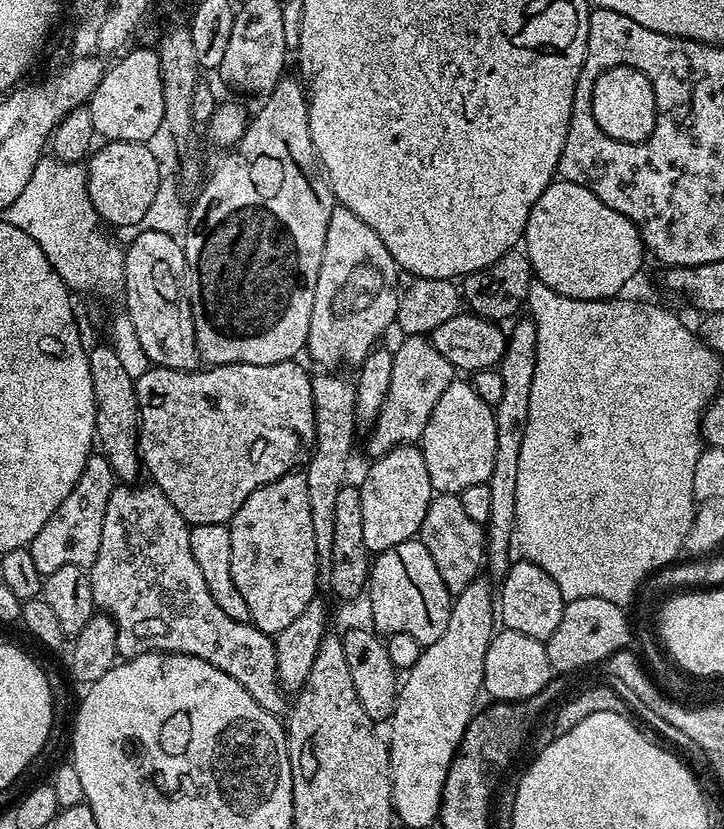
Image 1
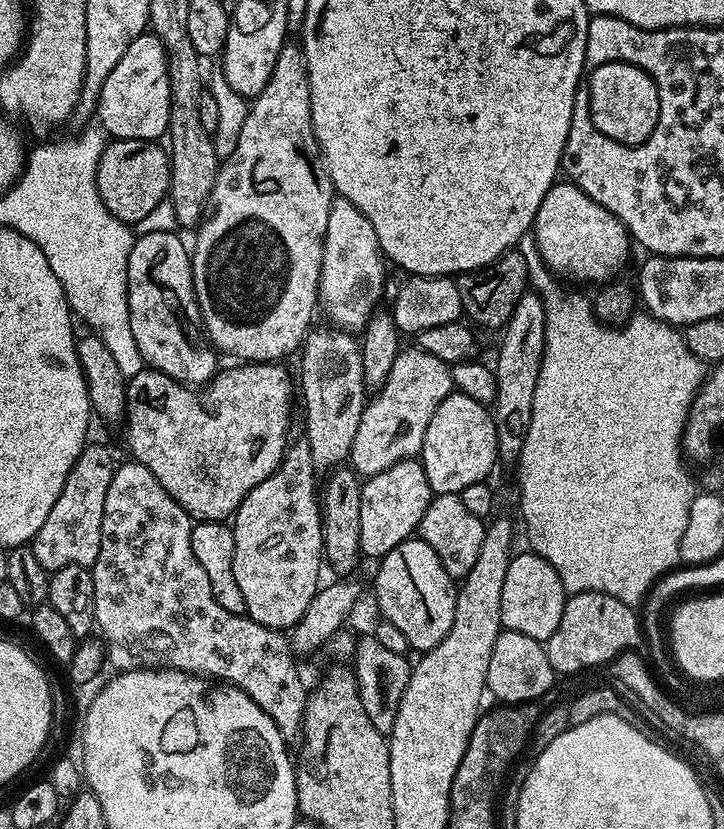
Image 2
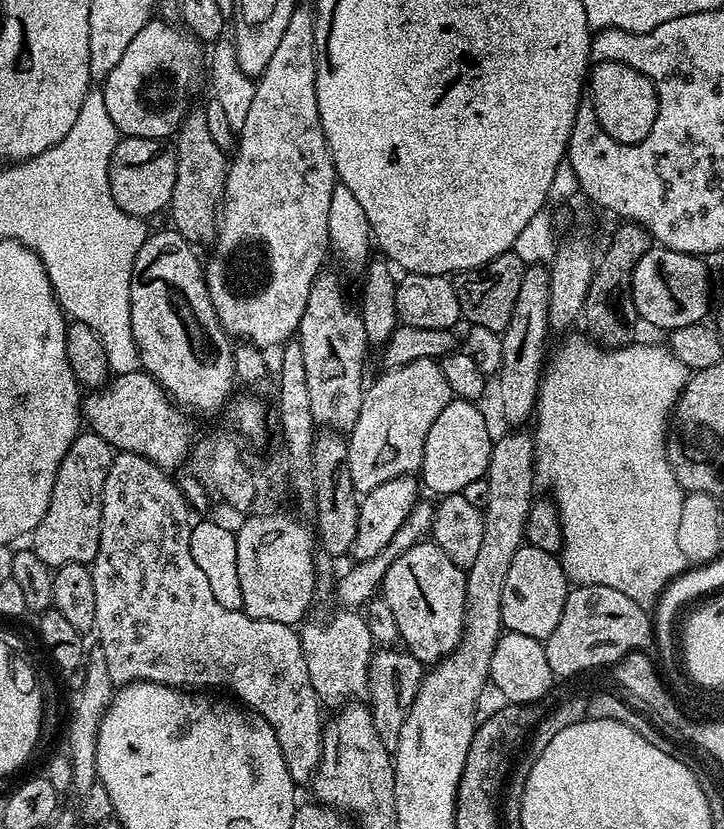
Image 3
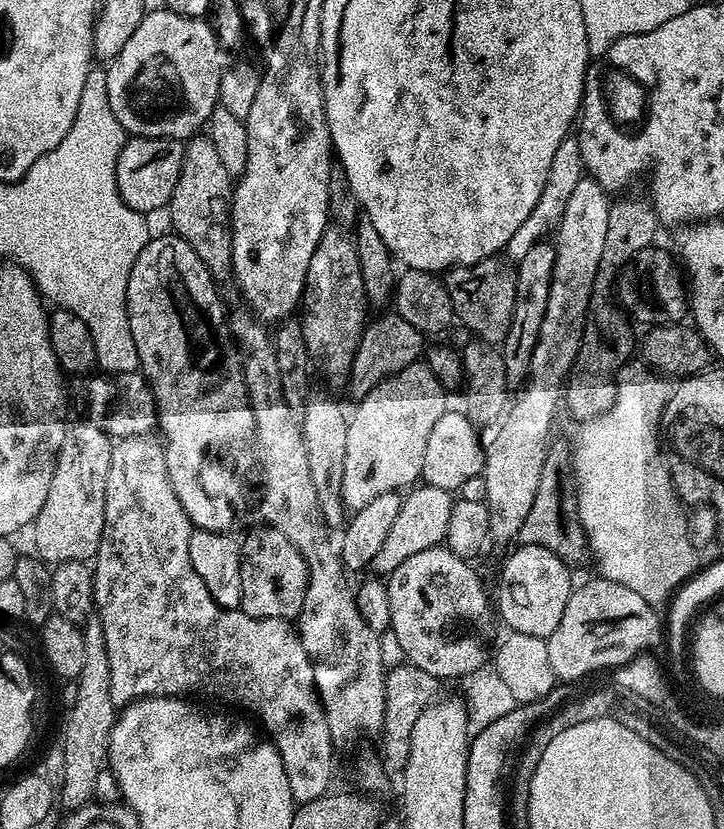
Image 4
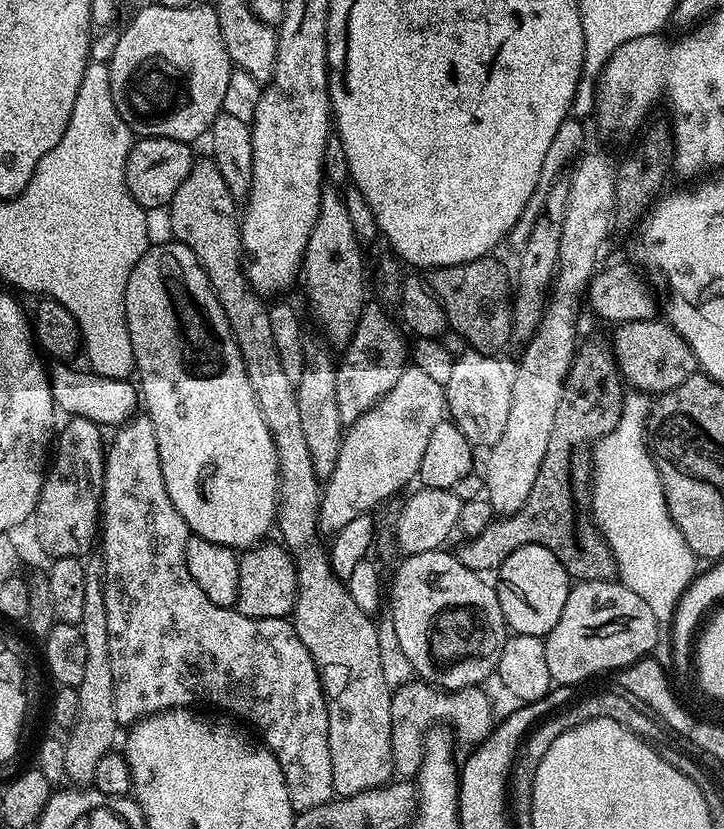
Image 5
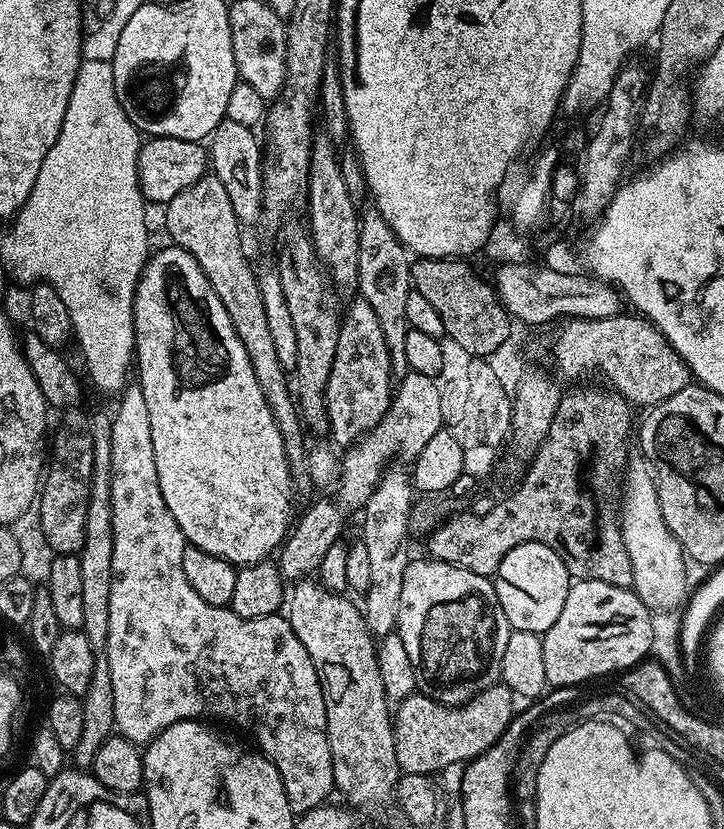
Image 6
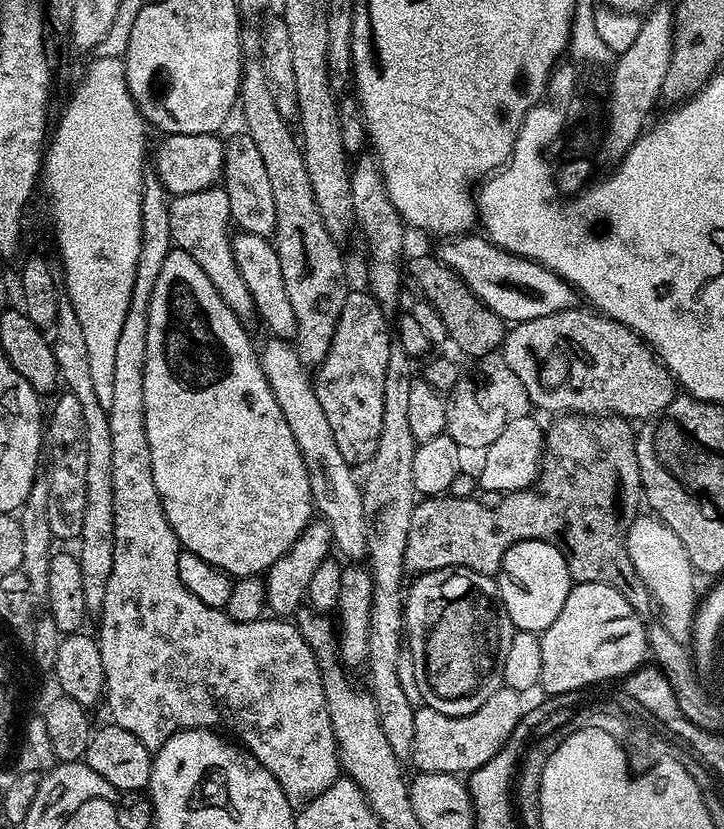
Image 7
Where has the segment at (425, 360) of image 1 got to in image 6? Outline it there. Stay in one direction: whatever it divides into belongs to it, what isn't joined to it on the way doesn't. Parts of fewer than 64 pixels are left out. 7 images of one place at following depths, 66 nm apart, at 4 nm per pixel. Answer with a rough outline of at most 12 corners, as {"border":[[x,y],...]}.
{"border":[[409,372],[388,413],[343,453],[336,504],[316,500],[278,549],[285,581],[341,543],[395,452],[442,430],[441,385]]}

